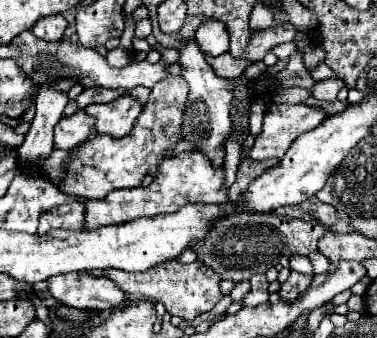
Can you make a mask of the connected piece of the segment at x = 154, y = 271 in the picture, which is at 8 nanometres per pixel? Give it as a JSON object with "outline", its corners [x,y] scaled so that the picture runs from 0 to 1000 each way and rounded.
{"outline":[[[459,769],[432,787],[385,799],[379,811],[332,811],[326,799],[279,799],[279,822],[310,834],[310,846],[321,846],[321,858],[332,858],[342,882],[353,888],[395,882],[406,893],[432,893],[454,935],[469,935],[491,953],[507,953],[523,935],[554,923],[594,876],[584,861],[586,825],[578,811],[554,799],[554,787],[544,787],[528,769],[512,781],[485,781]]]}

